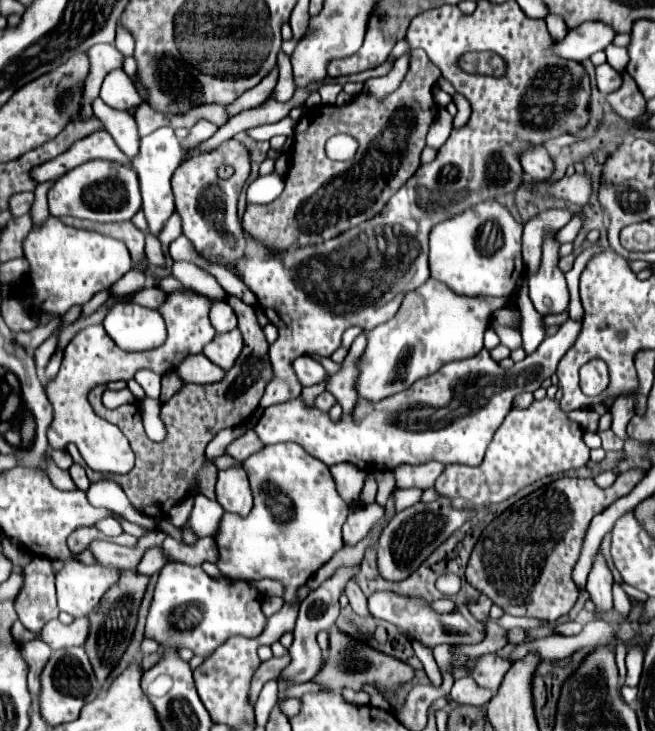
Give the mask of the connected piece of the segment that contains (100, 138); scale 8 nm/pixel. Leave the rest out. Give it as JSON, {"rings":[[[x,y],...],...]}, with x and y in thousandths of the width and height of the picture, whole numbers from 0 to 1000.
{"rings":[[[153,176],[144,179],[140,185],[116,193],[101,209],[89,212],[79,220],[70,220],[67,226],[58,226],[55,231],[46,234],[46,242],[55,250],[67,250],[76,245],[89,245],[101,234],[137,220],[137,218],[162,218],[186,226],[198,226],[198,218],[177,201],[174,190],[165,185],[165,179]]]}

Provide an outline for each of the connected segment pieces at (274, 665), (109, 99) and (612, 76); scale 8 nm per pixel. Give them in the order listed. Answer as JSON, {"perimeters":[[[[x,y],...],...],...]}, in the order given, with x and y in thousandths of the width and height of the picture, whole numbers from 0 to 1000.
{"perimeters":[[[[443,896],[415,899],[412,904],[397,907],[397,912],[388,918],[388,926],[385,926],[385,934],[382,934],[382,951],[379,951],[379,956],[382,956],[385,967],[391,964],[391,956],[394,956],[394,951],[397,951],[400,937],[403,937],[406,932],[412,932],[412,929],[424,929],[424,923],[431,921],[434,912],[440,912],[440,907],[443,907]]],[[[171,94],[159,105],[153,135],[180,152],[205,152],[217,141],[214,130],[202,119],[202,111],[189,100],[189,94]]],[[[922,86],[922,89],[910,92],[910,116],[913,116],[916,127],[928,130],[950,116],[950,105],[940,94],[934,94],[928,86]]]]}

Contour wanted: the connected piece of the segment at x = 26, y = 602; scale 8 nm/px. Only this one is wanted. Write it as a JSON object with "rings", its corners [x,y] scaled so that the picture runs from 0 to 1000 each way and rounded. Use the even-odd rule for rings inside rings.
{"rings":[[[61,759],[52,761],[49,770],[37,776],[34,787],[37,800],[21,819],[21,830],[34,855],[58,869],[76,847],[89,844],[78,766]]]}

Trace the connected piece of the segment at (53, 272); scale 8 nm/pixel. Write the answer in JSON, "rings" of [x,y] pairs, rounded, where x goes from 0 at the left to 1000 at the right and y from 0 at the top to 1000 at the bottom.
{"rings":[[[73,297],[64,308],[52,308],[43,324],[37,327],[37,352],[46,360],[46,376],[40,387],[21,390],[21,404],[31,409],[40,425],[61,425],[67,431],[98,431],[110,417],[134,415],[150,398],[171,393],[202,363],[198,346],[180,327],[147,316],[128,316],[98,308],[89,297]]]}

